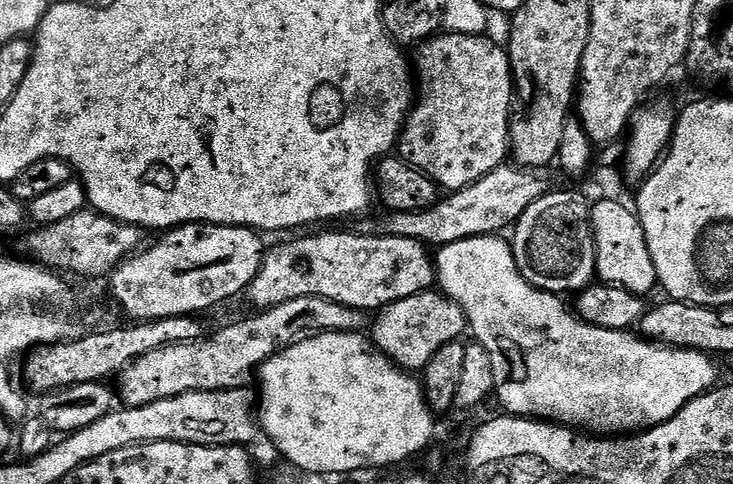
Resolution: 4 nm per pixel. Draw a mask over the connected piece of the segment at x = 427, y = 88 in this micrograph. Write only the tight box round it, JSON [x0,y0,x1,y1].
[398,32,514,192]

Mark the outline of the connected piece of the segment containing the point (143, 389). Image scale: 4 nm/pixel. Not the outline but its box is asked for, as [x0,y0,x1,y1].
[119,296,370,408]

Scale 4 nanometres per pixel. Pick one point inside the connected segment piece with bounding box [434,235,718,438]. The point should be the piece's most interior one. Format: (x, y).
(549, 365)

